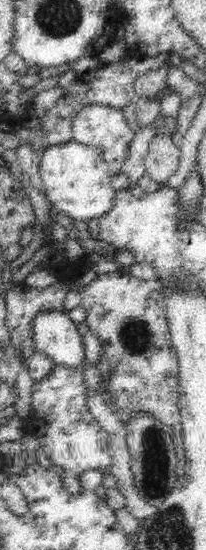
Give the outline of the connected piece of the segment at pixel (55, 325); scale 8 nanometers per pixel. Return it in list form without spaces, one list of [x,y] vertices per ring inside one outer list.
[[[39,311],[32,320],[32,340],[36,350],[45,354],[54,365],[61,364],[83,372],[83,362],[87,360],[84,352],[84,341],[78,331],[78,324],[65,311]]]

